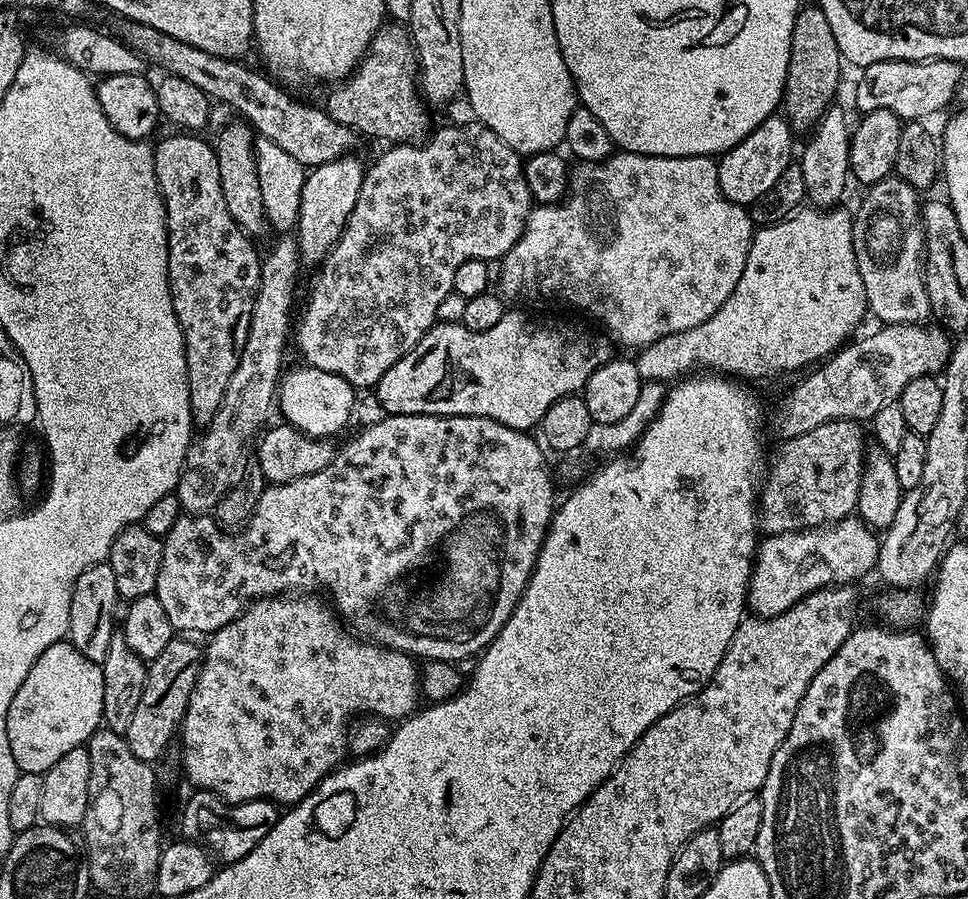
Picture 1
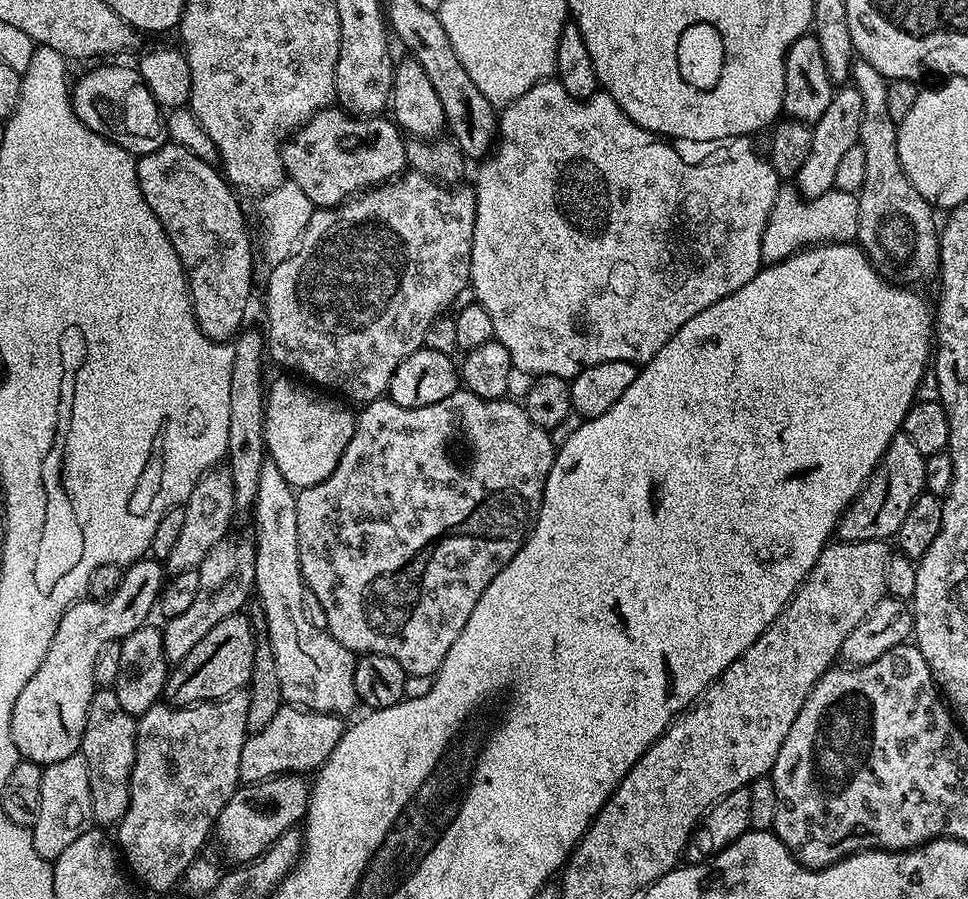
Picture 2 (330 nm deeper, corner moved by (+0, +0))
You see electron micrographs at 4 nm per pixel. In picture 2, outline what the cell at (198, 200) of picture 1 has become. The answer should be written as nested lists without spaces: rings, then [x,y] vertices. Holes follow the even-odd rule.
[[[165,142],[161,148],[139,157],[136,161],[138,186],[146,206],[154,210],[154,218],[162,222],[162,230],[170,238],[174,250],[188,278],[188,293],[192,296],[194,318],[206,334],[217,342],[228,342],[245,327],[244,315],[248,312],[248,299],[252,296],[252,240],[244,225],[244,212],[236,201],[233,185],[211,163],[198,158],[182,145]]]

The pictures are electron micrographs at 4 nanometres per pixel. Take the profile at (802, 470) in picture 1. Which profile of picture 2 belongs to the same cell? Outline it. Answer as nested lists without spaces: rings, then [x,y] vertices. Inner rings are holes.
[[[897,434],[890,442],[886,454],[880,459],[879,466],[872,471],[868,483],[840,515],[835,535],[840,540],[850,542],[891,541],[906,518],[906,510],[910,510],[920,493],[925,491],[925,459],[925,456],[918,454],[910,438]]]

